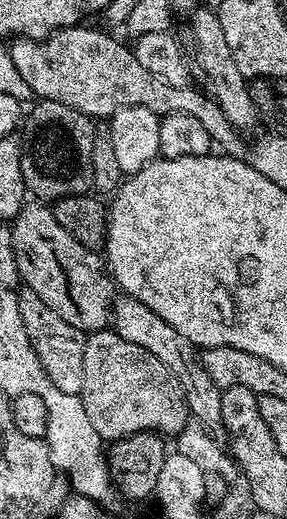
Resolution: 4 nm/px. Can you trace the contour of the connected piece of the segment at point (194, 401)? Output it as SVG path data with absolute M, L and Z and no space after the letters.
M127 296L115 299L110 326L118 336L122 336L122 340L130 340L130 344L138 344L142 348L146 348L146 352L158 356L158 360L162 360L162 364L166 364L166 368L170 368L170 372L178 380L178 384L182 384L182 392L186 392L188 413L193 419L199 421L200 425L205 428L220 426L221 389L214 384L214 380L210 380L210 376L206 376L206 368L200 362L197 347L193 346L190 340L186 340L186 336L182 336L182 332L170 328L170 324L166 324L166 320L162 320L162 316L150 312L150 308L146 308L146 304L142 304L137 298Z

